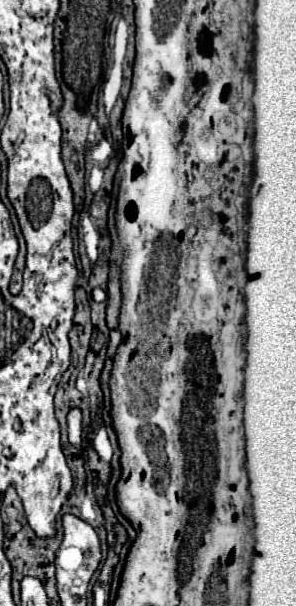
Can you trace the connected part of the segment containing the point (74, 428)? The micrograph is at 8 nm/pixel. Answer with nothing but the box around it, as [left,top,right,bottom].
[68,407,82,447]

